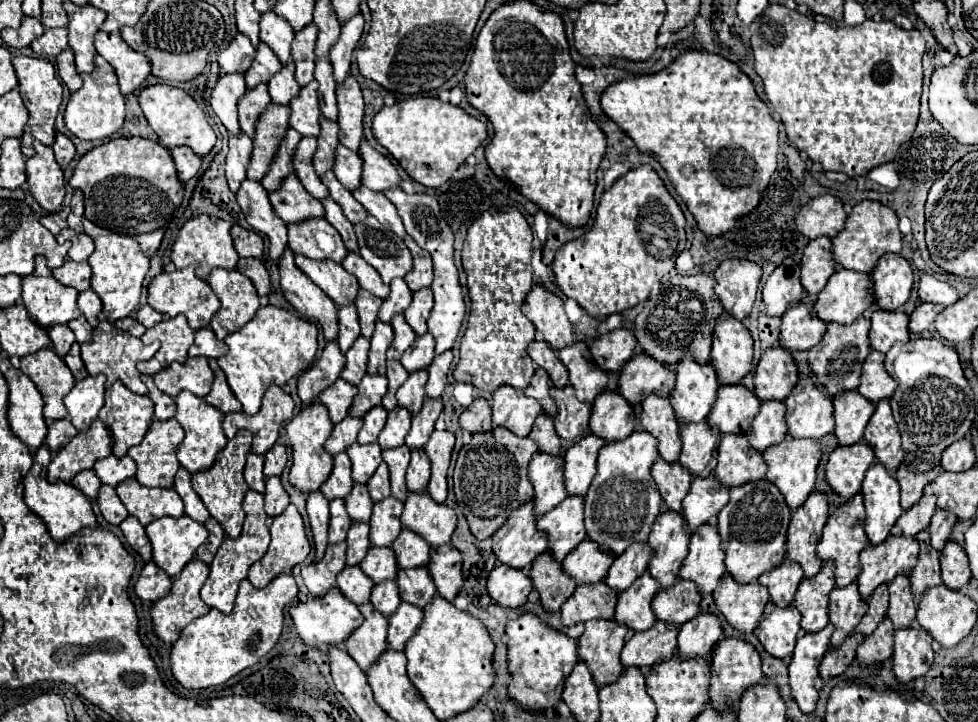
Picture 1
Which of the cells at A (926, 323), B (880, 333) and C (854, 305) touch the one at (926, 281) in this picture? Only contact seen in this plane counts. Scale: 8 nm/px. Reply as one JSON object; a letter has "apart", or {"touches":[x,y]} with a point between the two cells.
{"A":{"touches":[932,303]},"B":"apart","C":"apart"}

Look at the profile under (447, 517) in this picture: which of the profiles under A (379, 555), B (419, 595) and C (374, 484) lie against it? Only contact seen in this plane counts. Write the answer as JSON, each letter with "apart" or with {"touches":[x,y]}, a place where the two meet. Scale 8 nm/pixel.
{"A":"apart","B":"apart","C":"apart"}

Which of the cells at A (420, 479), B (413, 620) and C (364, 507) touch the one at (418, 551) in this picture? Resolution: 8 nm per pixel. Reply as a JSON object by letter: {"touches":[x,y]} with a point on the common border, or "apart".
{"A":"apart","B":"apart","C":"apart"}

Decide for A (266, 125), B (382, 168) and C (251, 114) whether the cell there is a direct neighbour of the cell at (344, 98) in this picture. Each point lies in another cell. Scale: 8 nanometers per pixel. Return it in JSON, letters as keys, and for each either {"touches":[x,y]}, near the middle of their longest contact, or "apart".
{"A":"apart","B":{"touches":[359,144]},"C":"apart"}

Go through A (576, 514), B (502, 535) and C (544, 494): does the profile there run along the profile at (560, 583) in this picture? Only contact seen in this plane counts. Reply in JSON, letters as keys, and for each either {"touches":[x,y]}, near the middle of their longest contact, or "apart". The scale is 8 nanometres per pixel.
{"A":{"touches":[553,558]},"B":{"touches":[535,558]},"C":"apart"}

